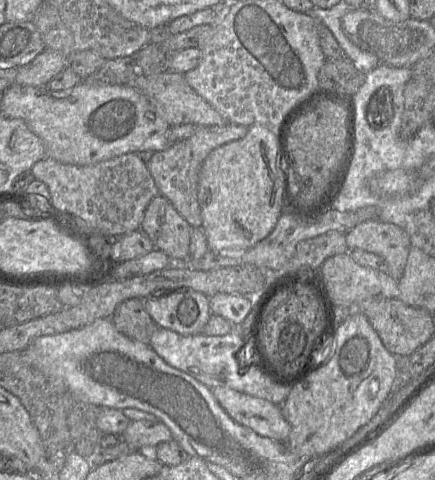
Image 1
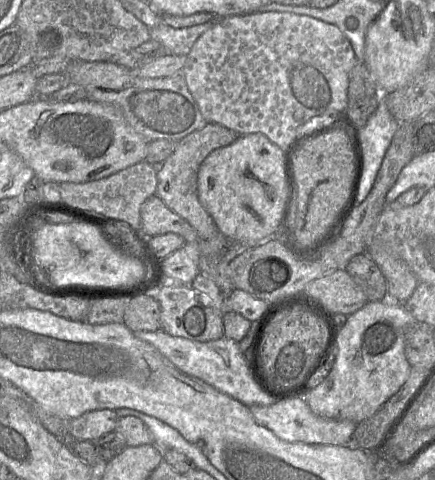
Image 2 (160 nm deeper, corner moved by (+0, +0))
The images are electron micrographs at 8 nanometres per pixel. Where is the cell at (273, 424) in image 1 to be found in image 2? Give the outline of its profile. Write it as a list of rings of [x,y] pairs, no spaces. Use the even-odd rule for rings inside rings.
[[[303,397],[275,401],[275,403],[268,406],[253,405],[248,407],[259,424],[287,442],[324,445],[351,444],[357,426],[356,423],[347,419],[329,419],[314,414]]]

